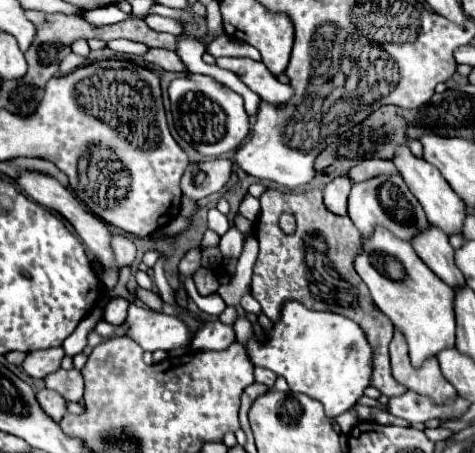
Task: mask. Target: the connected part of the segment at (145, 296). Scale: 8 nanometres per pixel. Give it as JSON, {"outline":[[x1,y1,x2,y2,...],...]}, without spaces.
{"outline":[[137,288,137,298,143,300,143,302,147,304,147,308,151,308,151,310,161,310,161,308,163,308,163,300,161,300,161,296,159,296,157,292,153,292,153,290]]}

